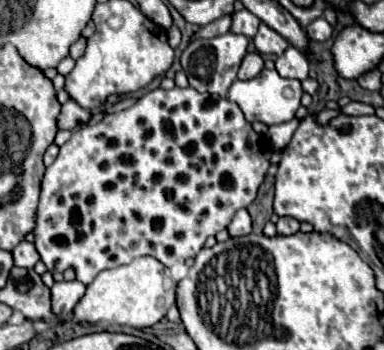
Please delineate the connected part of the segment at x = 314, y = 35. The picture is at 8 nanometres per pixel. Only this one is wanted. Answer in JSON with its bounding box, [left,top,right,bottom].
[305,18,333,42]

